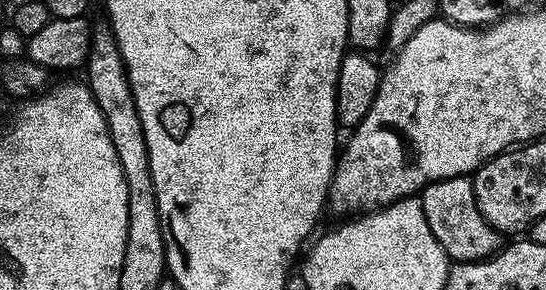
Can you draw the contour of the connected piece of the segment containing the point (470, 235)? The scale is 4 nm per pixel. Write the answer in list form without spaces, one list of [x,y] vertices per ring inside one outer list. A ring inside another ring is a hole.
[[[468,177],[444,178],[438,182],[433,182],[420,191],[419,197],[423,212],[427,216],[427,224],[435,236],[435,240],[439,240],[439,244],[445,249],[445,255],[453,262],[484,262],[494,257],[502,249],[502,235],[498,234],[496,228],[479,212],[473,183]]]

